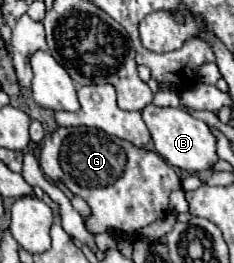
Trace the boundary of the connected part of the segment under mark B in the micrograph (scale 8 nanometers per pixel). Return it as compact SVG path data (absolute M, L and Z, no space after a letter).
M148 105L140 113L152 133L154 149L158 151L160 157L164 157L166 163L170 163L178 169L184 169L188 173L198 173L198 171L210 169L210 165L218 161L216 139L204 121L194 119L192 115L188 115L182 109L164 109L164 107L156 107L156 105Z

